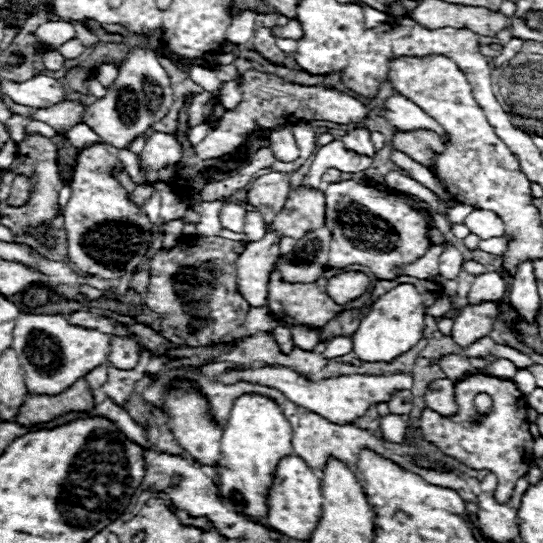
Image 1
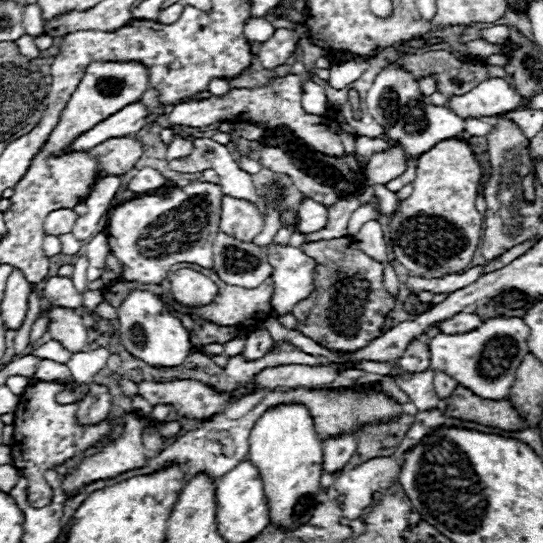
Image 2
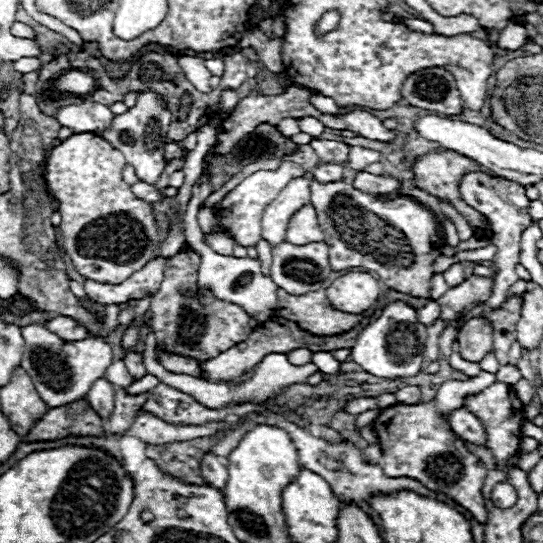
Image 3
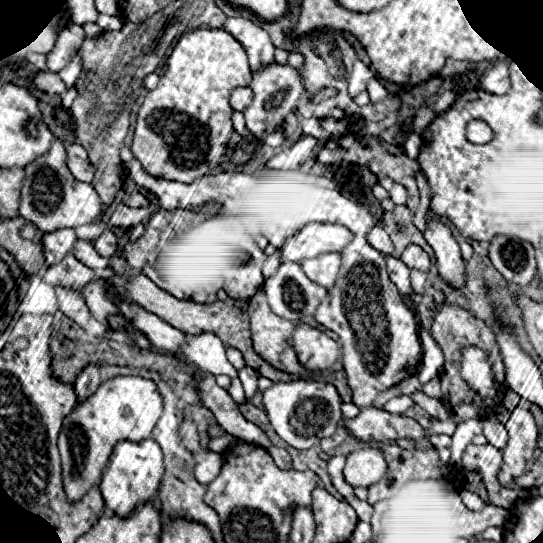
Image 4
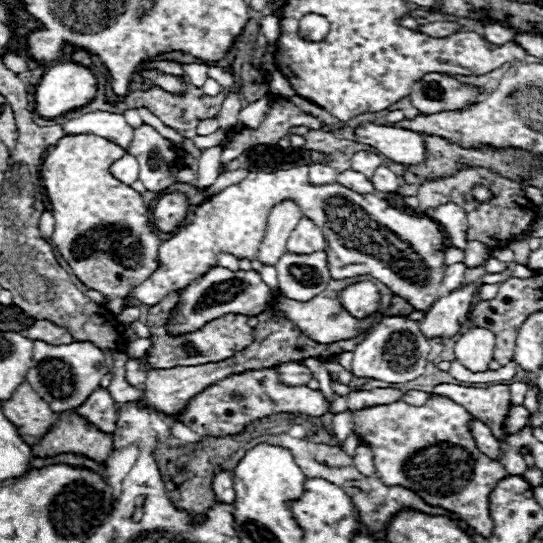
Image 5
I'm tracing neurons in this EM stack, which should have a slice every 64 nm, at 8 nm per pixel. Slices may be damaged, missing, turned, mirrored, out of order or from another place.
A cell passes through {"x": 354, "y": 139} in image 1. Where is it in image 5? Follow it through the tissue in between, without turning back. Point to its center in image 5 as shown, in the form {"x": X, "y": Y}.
{"x": 366, "y": 163}

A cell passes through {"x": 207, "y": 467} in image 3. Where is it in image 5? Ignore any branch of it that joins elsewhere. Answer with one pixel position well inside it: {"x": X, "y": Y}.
{"x": 224, "y": 489}

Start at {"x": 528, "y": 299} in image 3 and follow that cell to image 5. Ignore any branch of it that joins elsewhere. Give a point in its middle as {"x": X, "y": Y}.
{"x": 530, "y": 355}

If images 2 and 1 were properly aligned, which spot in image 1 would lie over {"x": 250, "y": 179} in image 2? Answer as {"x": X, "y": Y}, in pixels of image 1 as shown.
{"x": 292, "y": 179}

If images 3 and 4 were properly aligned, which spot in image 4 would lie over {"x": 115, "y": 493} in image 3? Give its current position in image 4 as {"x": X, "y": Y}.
{"x": 4, "y": 317}

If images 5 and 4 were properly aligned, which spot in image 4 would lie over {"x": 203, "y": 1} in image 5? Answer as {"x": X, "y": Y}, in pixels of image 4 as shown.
{"x": 415, "y": 32}

